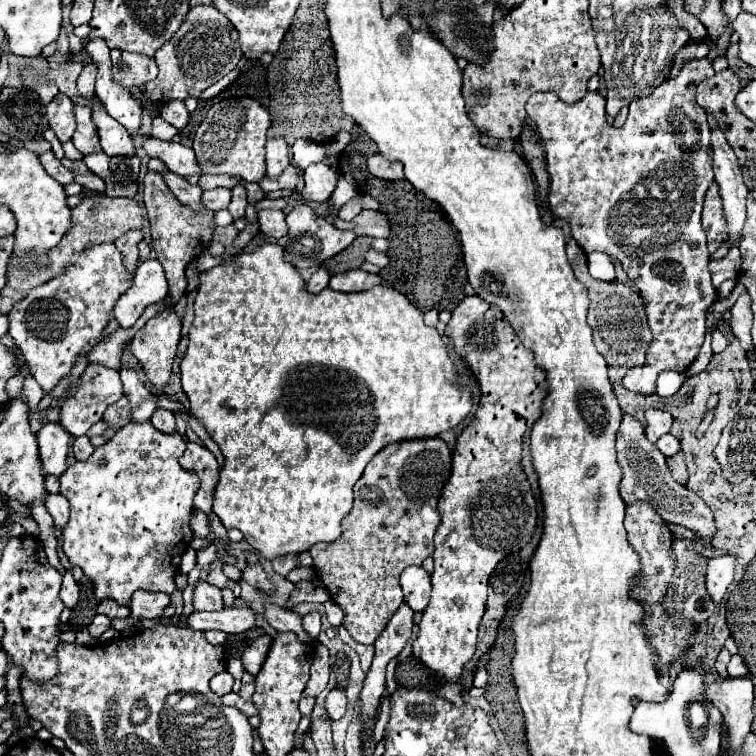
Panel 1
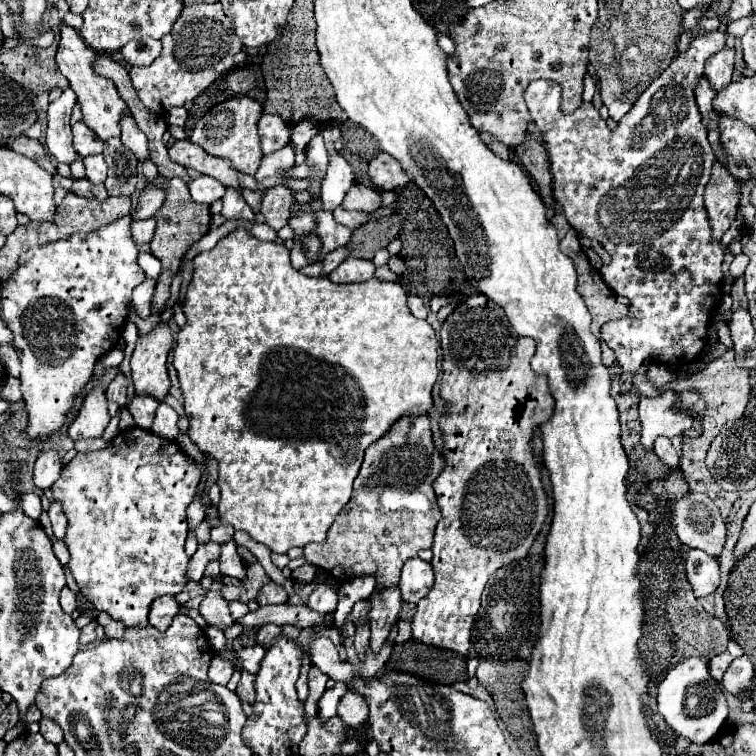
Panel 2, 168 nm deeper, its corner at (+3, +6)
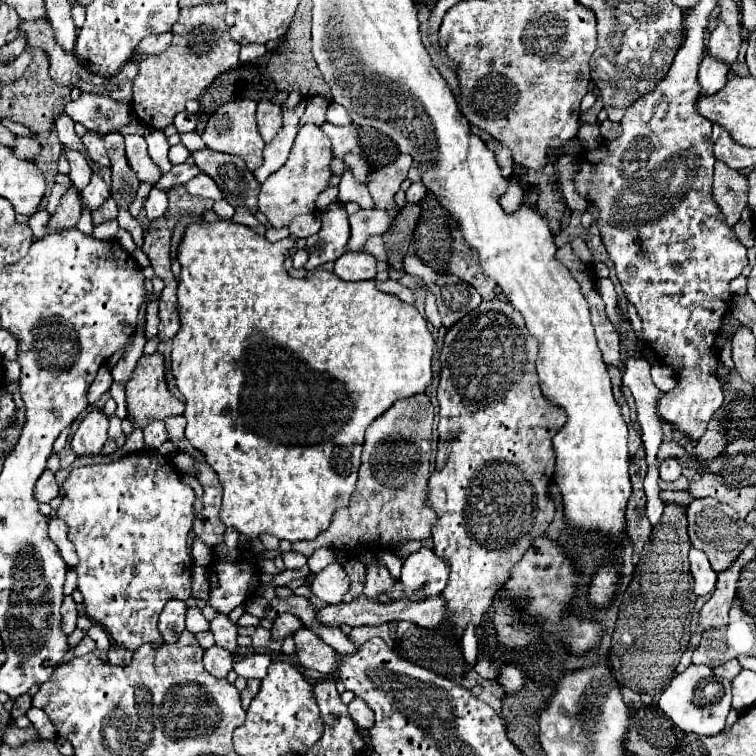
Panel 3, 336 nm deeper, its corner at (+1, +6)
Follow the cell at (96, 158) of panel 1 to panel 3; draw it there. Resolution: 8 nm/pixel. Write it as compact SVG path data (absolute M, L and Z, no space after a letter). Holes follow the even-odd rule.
M94 173L90 185L86 189L82 189L82 205L88 211L96 211L108 197L110 197L110 193L108 193L106 183L102 181L102 177L98 173Z

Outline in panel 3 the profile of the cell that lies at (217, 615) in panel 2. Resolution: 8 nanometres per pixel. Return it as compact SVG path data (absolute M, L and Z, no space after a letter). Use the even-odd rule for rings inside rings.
M216 615L216 619L210 623L210 631L214 633L214 639L216 639L216 645L228 649L230 653L236 653L236 625L226 617L226 615Z

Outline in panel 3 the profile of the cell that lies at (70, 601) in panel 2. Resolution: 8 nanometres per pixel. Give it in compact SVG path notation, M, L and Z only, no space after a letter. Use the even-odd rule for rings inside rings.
M64 597L62 603L62 633L70 635L76 629L76 619L78 619L78 607L72 601L72 597Z

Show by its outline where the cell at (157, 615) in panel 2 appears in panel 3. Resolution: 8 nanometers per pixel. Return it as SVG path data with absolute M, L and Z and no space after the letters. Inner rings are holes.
M168 601L162 615L160 615L160 621L158 621L158 629L164 637L166 643L174 643L178 641L180 633L186 629L184 621L186 621L186 603L184 601Z

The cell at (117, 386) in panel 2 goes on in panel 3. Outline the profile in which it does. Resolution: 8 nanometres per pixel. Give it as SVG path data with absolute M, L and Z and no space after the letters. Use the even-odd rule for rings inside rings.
M142 323L140 327L136 327L136 333L134 333L134 335L136 335L134 341L124 349L120 361L118 361L116 367L112 369L114 381L118 381L118 383L122 383L122 385L126 385L126 381L130 379L130 375L132 375L132 371L134 371L138 359L142 357L142 347L144 347L144 343L146 343L144 323Z

